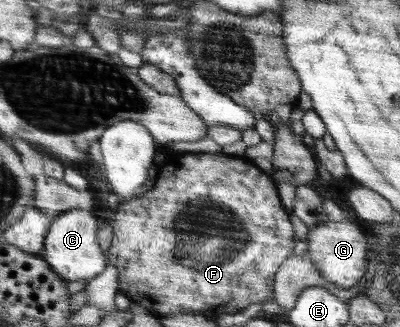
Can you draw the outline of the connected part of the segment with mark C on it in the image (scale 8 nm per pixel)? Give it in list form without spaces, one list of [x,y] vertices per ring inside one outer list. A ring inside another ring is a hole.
[[[74,208],[63,212],[53,219],[41,257],[49,264],[52,272],[68,282],[94,279],[108,265],[108,261],[104,258],[107,254],[96,242],[96,232],[98,232],[96,218],[90,211]]]

